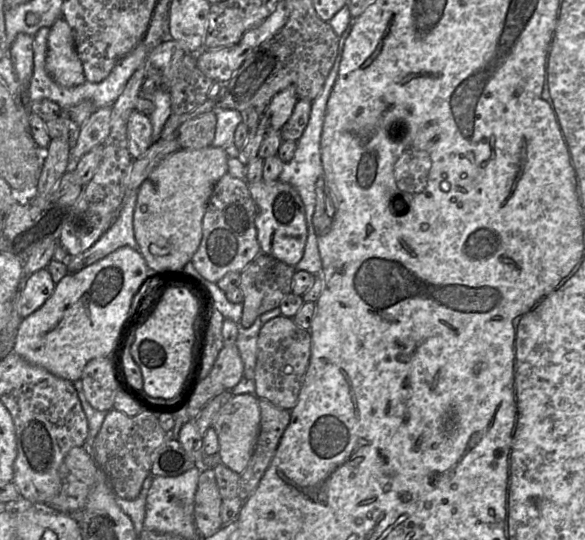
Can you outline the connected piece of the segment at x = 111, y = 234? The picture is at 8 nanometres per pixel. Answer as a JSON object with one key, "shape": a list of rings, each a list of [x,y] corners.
{"shape":[[[135,190],[132,191],[129,197],[124,196],[123,204],[116,219],[93,246],[81,254],[69,258],[67,262],[69,273],[79,272],[124,246],[129,246],[140,252],[133,229],[137,193],[138,190]]]}

